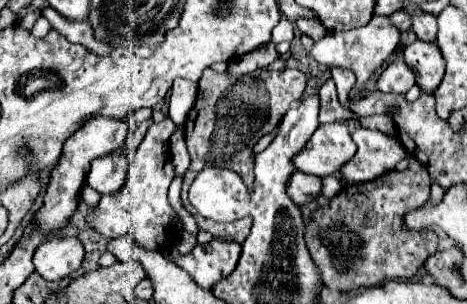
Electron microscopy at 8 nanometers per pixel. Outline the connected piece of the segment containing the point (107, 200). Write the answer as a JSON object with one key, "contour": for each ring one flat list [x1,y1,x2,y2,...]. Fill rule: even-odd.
{"contour":[[166,117,160,123,152,123,148,129,144,141,142,141,136,151,135,159,129,168,126,181,118,193,104,195,100,203,90,209,88,213,88,223,102,233,108,239,116,239,120,235,136,235,136,243,144,249,164,249,172,245,172,221,176,213,172,211,168,203,168,187,174,179,174,165,170,159,168,143,174,133,174,123,170,117]]}

